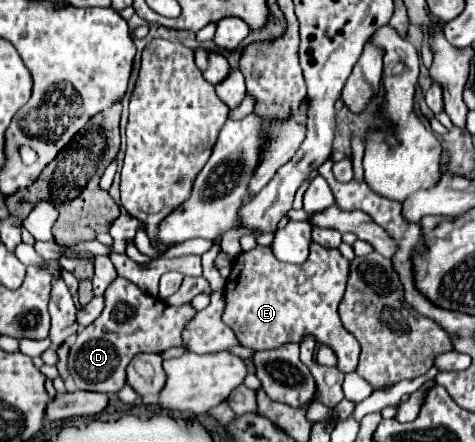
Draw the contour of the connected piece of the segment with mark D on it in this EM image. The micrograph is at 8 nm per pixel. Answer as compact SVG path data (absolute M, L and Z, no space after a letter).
M117 277L105 291L105 309L89 327L77 333L69 351L69 369L75 385L85 391L117 393L127 383L125 369L137 353L163 353L169 347L183 345L183 329L195 317L191 303L183 305L183 317L177 307L167 305L159 297L145 295L137 285Z

